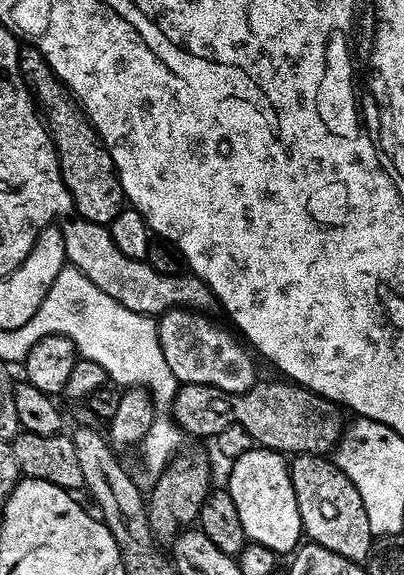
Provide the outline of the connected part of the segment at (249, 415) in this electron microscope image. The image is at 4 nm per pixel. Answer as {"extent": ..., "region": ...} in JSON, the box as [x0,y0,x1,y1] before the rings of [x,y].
{"extent":[169,381,345,457],"region":[[[257,381],[245,393],[229,393],[213,385],[184,383],[178,388],[169,414],[180,431],[188,436],[196,435],[199,439],[210,440],[221,433],[221,429],[241,425],[241,429],[249,433],[252,444],[269,451],[286,453],[291,457],[326,456],[334,452],[345,430],[344,412],[339,404],[331,402],[324,395],[314,395],[298,383],[279,382],[283,383]]]}

